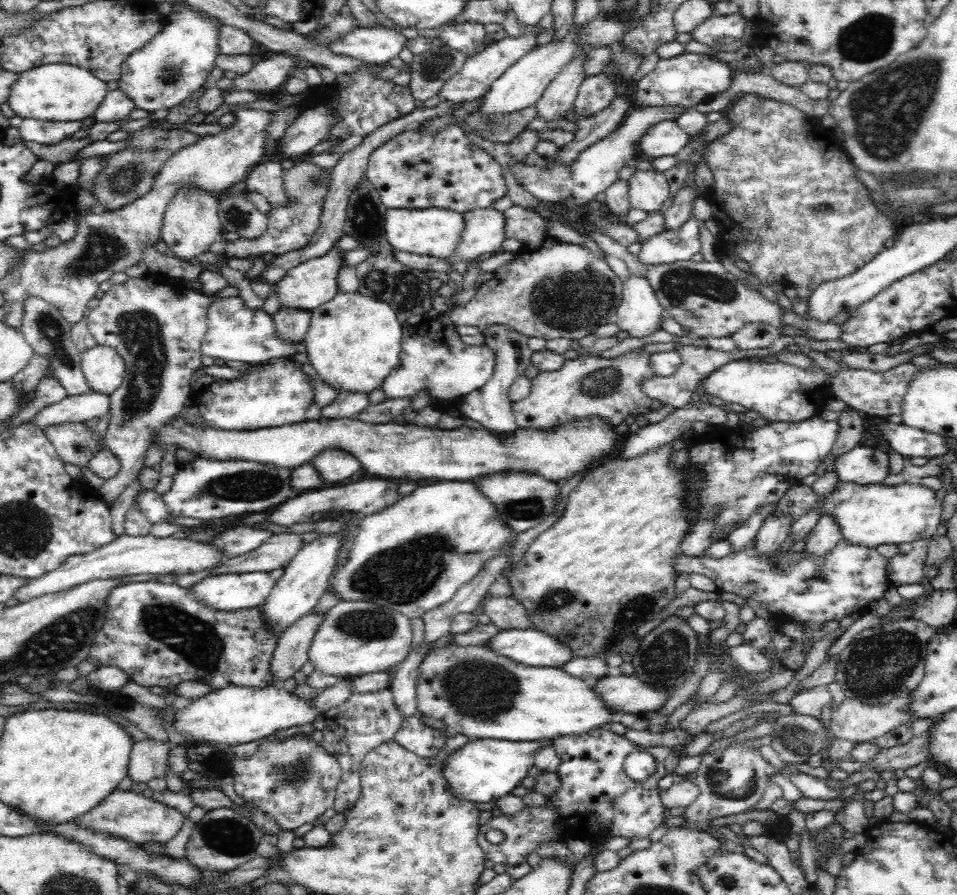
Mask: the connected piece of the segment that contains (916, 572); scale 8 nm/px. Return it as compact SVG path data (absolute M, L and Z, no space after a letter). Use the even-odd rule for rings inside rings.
M920 539L912 544L912 550L905 555L896 554L889 559L888 578L892 585L920 584L926 576L924 560L928 552L929 539Z

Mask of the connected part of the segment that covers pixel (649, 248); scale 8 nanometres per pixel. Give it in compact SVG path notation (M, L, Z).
M692 216L676 231L669 229L648 238L642 243L637 257L646 267L671 264L691 260L690 256L700 252L700 248L698 221Z

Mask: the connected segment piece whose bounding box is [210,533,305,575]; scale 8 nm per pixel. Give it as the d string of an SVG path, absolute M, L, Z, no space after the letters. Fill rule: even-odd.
M279 533L246 554L224 560L224 564L215 568L210 575L222 573L270 572L285 567L296 552L304 546L302 535Z

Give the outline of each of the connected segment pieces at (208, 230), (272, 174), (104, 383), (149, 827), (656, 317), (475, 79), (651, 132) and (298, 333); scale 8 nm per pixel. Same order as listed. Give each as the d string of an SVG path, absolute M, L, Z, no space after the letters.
M190 184L181 185L173 194L174 198L169 201L169 206L164 214L162 239L168 245L174 258L191 264L196 263L196 256L209 252L210 246L221 240L222 226L218 215L220 198L212 196L211 192L206 192L203 188Z
M267 158L252 166L242 184L248 192L260 192L273 208L287 206L287 194L284 191L284 173L280 162Z
M103 345L81 354L81 369L89 390L108 396L123 383L125 377L125 364L120 354Z
M117 788L106 796L104 800L101 800L98 806L92 808L91 812L77 817L75 821L82 826L88 826L88 829L96 830L96 833L123 837L124 840L135 842L138 845L148 842L166 844L182 828L182 814L176 808L164 806L161 802L154 802L154 799L144 798L142 793L134 794L132 790L121 791Z
M630 273L629 280L623 284L622 300L616 311L616 322L613 322L618 326L618 330L627 332L632 339L644 339L657 332L658 324L664 315L662 305L648 279Z
M530 32L530 34L524 34L520 38L510 38L508 36L499 41L492 42L483 51L468 57L461 71L451 76L447 81L444 81L437 95L441 100L459 102L460 104L484 96L485 92L491 87L491 84L499 76L502 76L508 67L511 67L521 56L526 55L534 47L538 47L535 46L538 35L537 32Z
M662 119L652 125L639 140L638 157L652 160L662 156L674 156L688 144L689 139L690 136L678 127L676 120Z
M281 307L272 316L276 333L284 341L300 342L305 338L310 324L311 311L304 308Z

